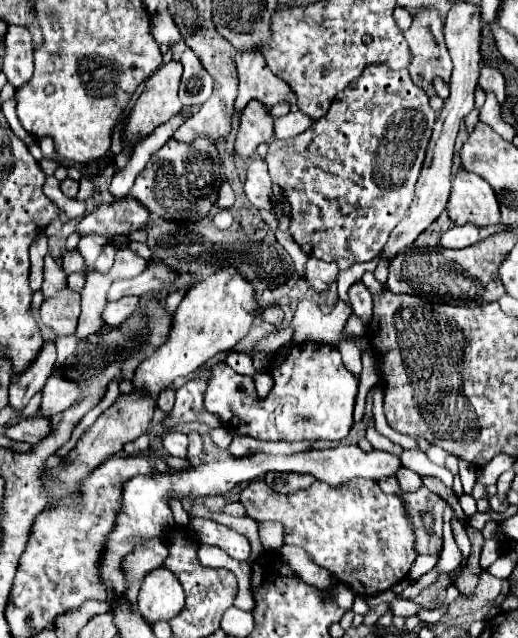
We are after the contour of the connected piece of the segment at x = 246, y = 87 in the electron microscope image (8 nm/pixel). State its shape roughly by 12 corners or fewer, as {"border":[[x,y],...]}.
{"border":[[236,48],[238,110],[290,102],[290,88],[256,48]]}

